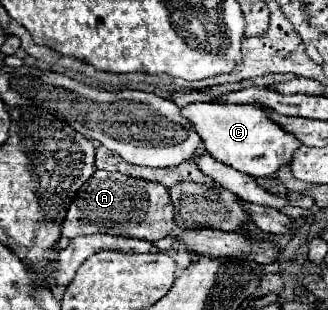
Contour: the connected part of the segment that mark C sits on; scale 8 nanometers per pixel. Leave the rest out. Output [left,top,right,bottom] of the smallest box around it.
[181,103,303,177]

